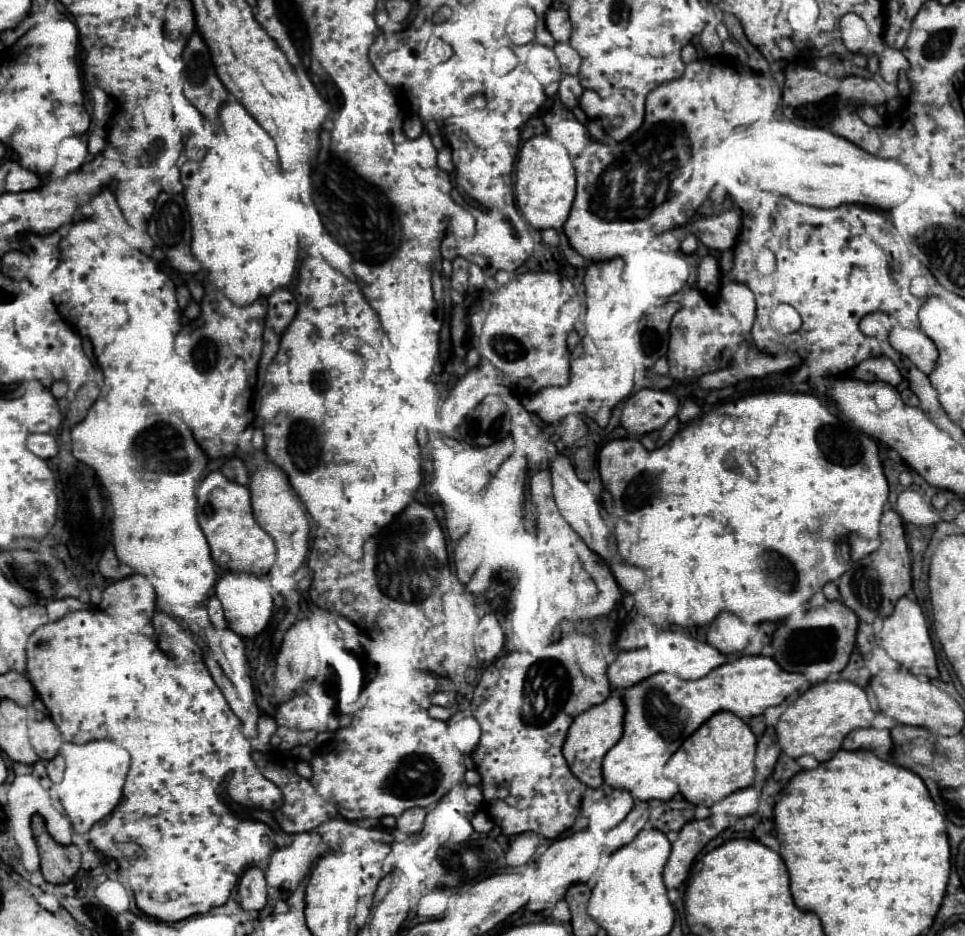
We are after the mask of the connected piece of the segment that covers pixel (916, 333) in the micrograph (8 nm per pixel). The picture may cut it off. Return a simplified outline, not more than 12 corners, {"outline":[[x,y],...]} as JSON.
{"outline":[[894,326],[894,350],[924,374],[934,370],[938,350],[922,330]]}

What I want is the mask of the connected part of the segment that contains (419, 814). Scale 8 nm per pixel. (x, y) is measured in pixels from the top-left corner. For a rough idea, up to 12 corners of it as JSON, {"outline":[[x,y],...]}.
{"outline":[[410,808],[398,818],[404,834],[420,832],[426,810]]}

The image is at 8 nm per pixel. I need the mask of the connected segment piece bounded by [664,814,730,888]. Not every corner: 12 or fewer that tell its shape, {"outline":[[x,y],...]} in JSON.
{"outline":[[726,814],[694,818],[672,842],[664,882],[678,888],[696,854],[726,830]]}

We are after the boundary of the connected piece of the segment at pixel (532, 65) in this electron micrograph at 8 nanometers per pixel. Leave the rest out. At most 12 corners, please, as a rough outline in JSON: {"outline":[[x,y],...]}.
{"outline":[[528,44],[524,64],[544,86],[562,78],[554,50]]}

